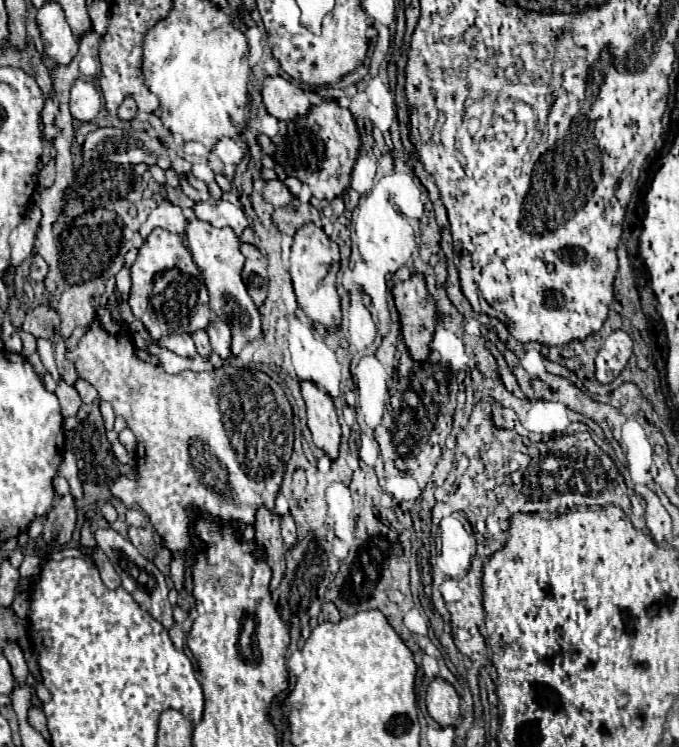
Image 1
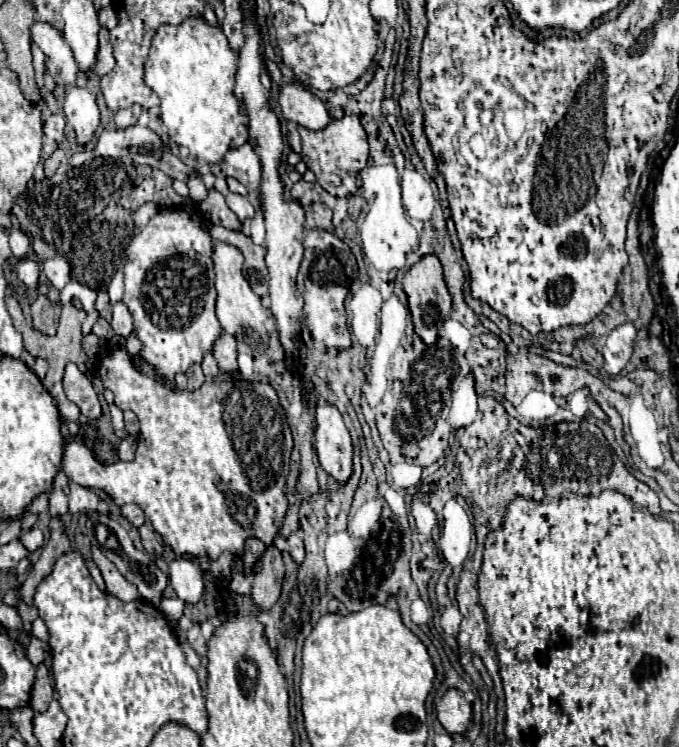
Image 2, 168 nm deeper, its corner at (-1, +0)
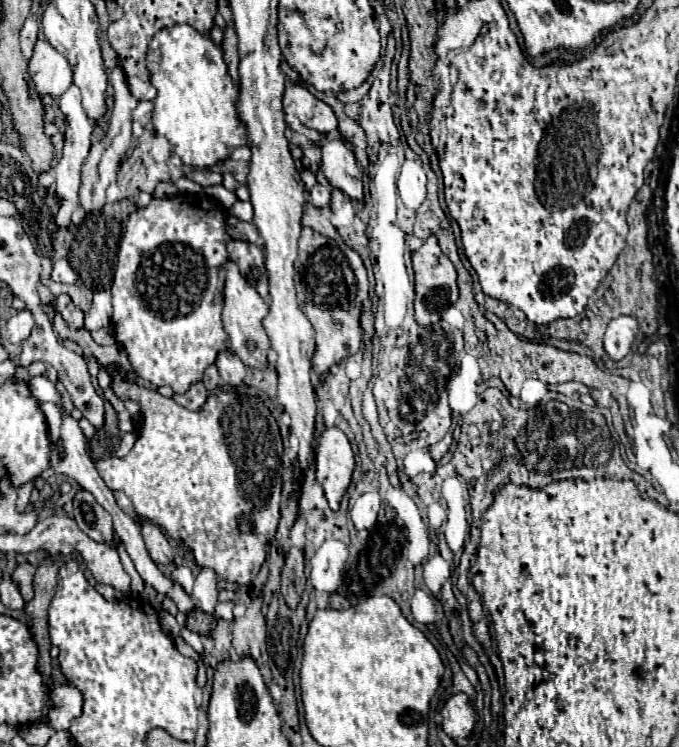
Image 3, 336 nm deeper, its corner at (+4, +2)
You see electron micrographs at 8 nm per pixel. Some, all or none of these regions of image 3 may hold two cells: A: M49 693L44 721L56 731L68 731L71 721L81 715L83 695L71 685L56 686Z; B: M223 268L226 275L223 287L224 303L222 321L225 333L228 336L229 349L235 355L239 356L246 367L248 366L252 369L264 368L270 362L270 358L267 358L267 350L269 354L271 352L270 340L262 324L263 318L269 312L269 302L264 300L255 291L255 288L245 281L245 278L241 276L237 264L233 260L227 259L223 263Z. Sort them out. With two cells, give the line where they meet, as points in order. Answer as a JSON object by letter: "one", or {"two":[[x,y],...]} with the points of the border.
{"A":"one","B":"one"}

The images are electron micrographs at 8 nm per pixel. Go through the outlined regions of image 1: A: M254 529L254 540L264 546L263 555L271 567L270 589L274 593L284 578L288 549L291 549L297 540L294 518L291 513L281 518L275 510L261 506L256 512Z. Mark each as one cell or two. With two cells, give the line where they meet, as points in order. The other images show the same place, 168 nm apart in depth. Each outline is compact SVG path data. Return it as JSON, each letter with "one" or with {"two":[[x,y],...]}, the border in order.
{"A":{"two":[[282,518],[279,531],[283,544],[287,549]]}}

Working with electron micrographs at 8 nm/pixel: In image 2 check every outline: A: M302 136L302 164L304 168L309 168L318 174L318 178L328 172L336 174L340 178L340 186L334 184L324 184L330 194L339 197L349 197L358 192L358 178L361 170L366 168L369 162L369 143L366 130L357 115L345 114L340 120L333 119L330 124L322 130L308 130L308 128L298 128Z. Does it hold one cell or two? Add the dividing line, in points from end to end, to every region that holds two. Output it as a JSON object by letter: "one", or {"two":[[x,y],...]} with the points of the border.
{"A":"one"}

